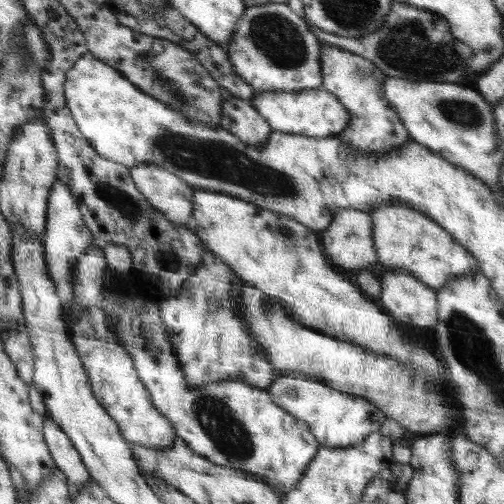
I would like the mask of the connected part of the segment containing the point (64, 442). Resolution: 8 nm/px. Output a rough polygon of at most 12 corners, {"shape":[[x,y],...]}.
{"shape":[[53,422],[44,425],[57,469],[68,476],[76,492],[92,480],[72,440]]}

